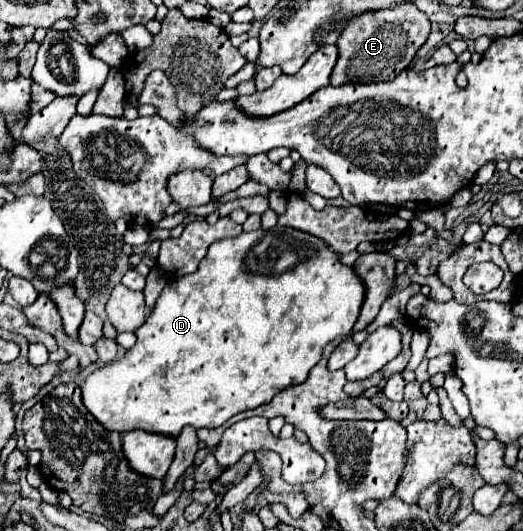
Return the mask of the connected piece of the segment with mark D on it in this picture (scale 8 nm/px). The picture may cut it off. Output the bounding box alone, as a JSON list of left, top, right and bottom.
[82,229,364,437]

